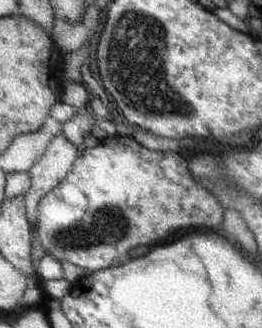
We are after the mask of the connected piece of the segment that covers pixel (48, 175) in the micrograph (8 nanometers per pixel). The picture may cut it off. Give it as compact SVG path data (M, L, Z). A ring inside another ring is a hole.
M60 133L48 144L42 159L38 159L26 170L31 177L31 185L30 190L25 193L25 211L34 224L40 222L41 199L64 181L80 156L76 146Z

